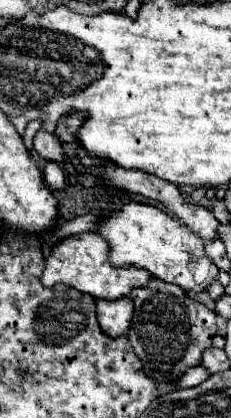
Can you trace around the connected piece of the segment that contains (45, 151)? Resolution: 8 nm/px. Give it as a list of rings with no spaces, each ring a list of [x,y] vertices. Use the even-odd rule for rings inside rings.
[[[40,128],[34,136],[34,150],[44,158],[44,160],[52,160],[58,164],[64,164],[66,154],[62,152],[62,144],[58,142],[58,138],[54,138],[54,134],[50,134],[48,130]]]

